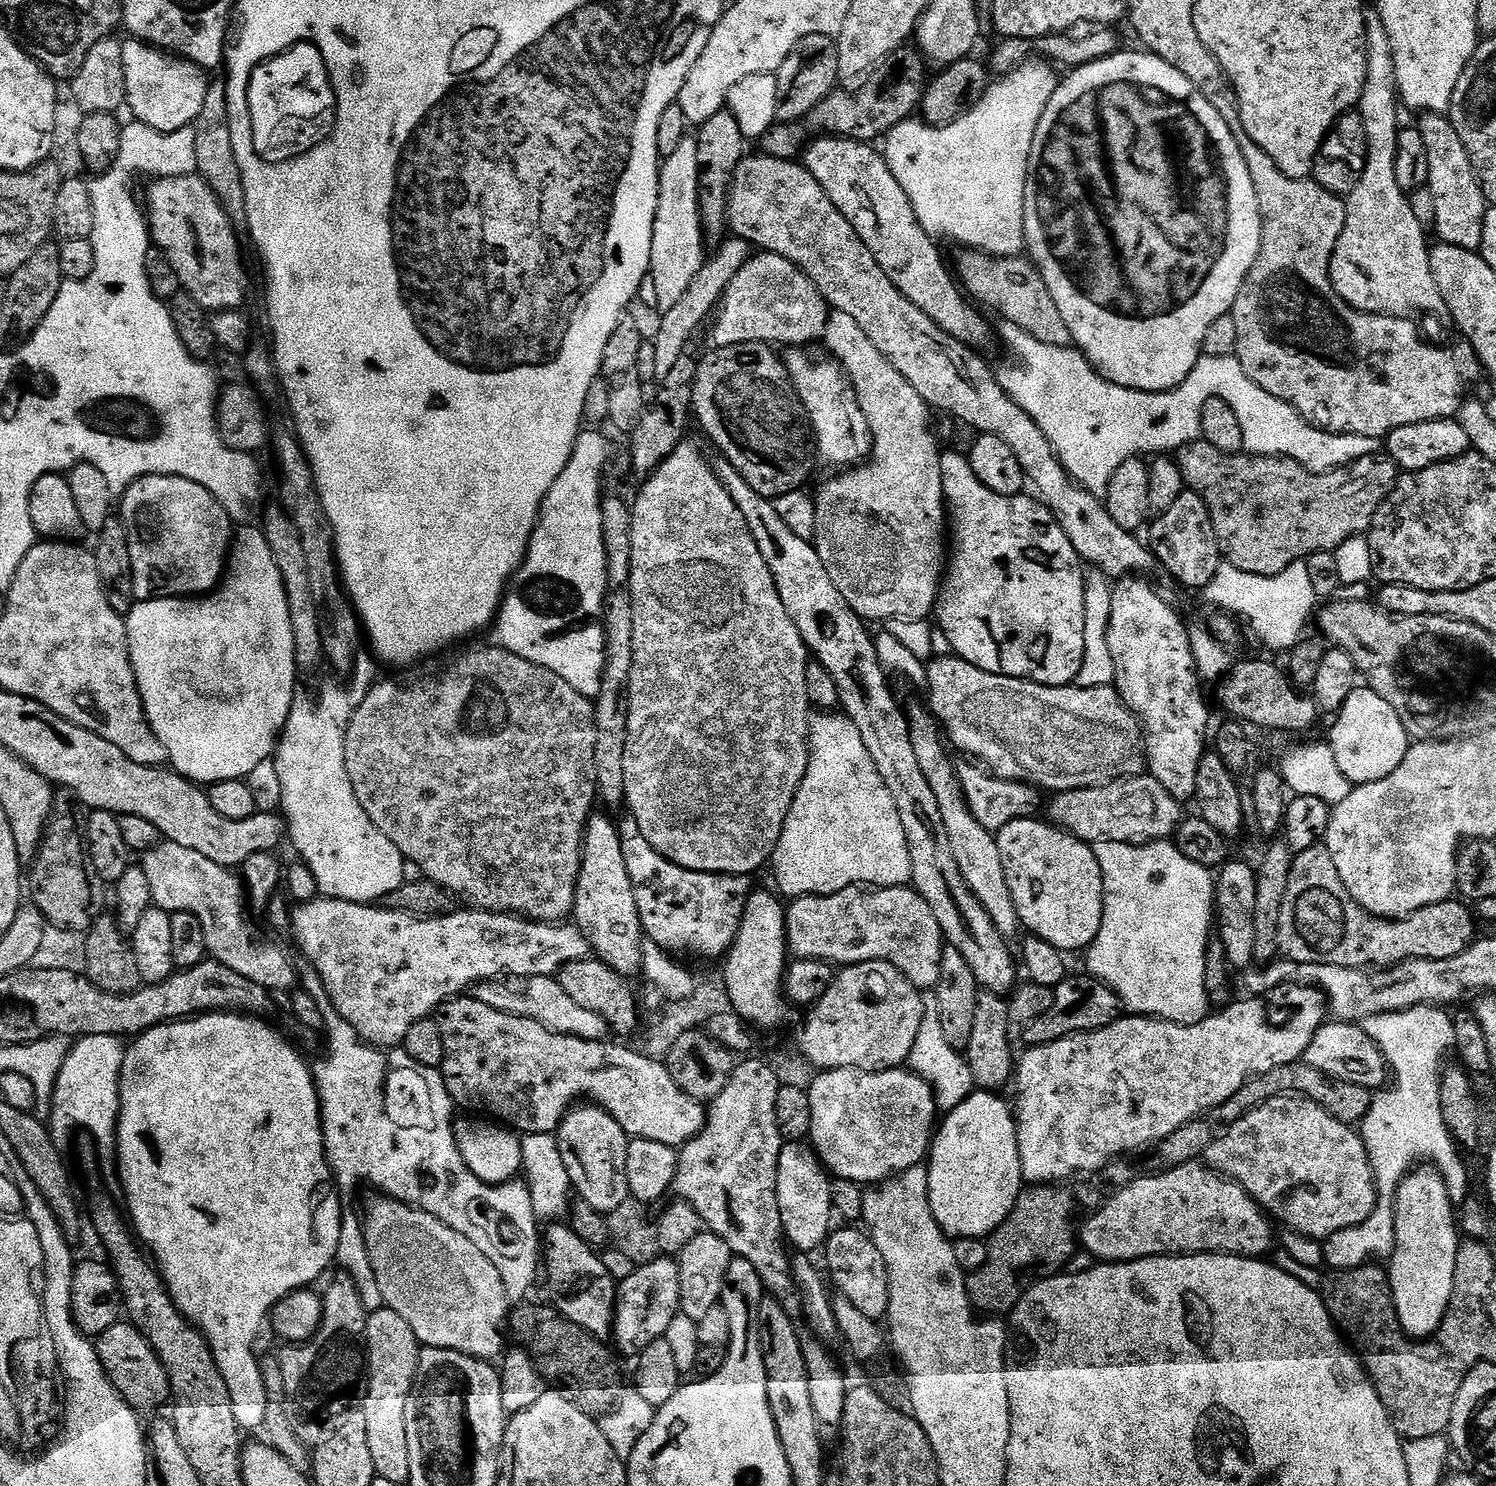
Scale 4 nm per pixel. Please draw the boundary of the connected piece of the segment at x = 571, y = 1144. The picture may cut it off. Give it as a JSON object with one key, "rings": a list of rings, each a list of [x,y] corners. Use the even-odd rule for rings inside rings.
{"rings":[[[595,1106],[573,1107],[564,1116],[554,1135],[569,1182],[579,1199],[589,1203],[596,1212],[609,1214],[629,1203],[626,1182],[626,1154],[630,1137],[614,1122],[609,1112]]]}

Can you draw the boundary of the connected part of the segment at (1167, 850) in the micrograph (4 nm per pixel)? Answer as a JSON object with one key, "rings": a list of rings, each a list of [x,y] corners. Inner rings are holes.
{"rings":[[[1098,842],[1094,845],[1098,866],[1102,866],[1104,879],[1104,917],[1098,930],[1098,938],[1086,949],[1088,956],[1087,971],[1096,979],[1108,985],[1120,999],[1123,1011],[1134,1016],[1151,1016],[1154,1020],[1165,1020],[1182,1026],[1194,1026],[1210,1014],[1210,1001],[1206,990],[1206,958],[1210,937],[1214,932],[1214,876],[1209,869],[1190,862],[1186,854],[1178,851],[1175,843],[1157,842],[1155,844],[1123,844],[1122,842]]]}

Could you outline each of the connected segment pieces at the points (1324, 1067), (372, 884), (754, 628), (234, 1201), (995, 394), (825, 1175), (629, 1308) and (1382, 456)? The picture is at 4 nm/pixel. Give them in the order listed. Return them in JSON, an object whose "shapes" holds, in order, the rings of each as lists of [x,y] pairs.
{"shapes":[[[[1326,1022],[1314,1034],[1314,1038],[1310,1038],[1310,1046],[1306,1046],[1303,1063],[1309,1064],[1314,1070],[1318,1070],[1322,1074],[1326,1074],[1332,1080],[1341,1080],[1342,1082],[1350,1082],[1359,1088],[1369,1090],[1380,1090],[1389,1083],[1390,1069],[1386,1058],[1382,1054],[1382,1050],[1376,1043],[1365,1034],[1363,1027],[1359,1023],[1346,1024],[1343,1022]]],[[[324,684],[317,696],[311,696],[304,690],[297,691],[292,698],[290,714],[284,723],[284,730],[274,749],[274,760],[263,760],[245,777],[253,793],[257,812],[277,813],[280,804],[284,807],[283,819],[286,821],[286,836],[300,851],[299,859],[314,874],[318,882],[318,893],[329,900],[352,900],[355,904],[371,905],[383,901],[398,886],[404,883],[404,856],[366,818],[354,786],[350,786],[350,774],[346,774],[346,730],[350,726],[352,711],[356,709],[357,697],[352,697],[340,684]]],[[[685,442],[685,443],[683,443],[683,444],[679,444],[679,445],[678,445],[678,447],[676,447],[676,449],[674,449],[674,450],[673,450],[673,451],[672,451],[672,452],[671,452],[671,454],[670,454],[670,455],[669,455],[669,456],[667,456],[667,458],[666,458],[666,459],[664,459],[664,460],[663,460],[663,461],[662,461],[662,463],[660,463],[660,464],[659,464],[659,465],[658,465],[658,467],[657,467],[657,468],[655,468],[655,469],[654,469],[654,470],[653,470],[653,472],[652,472],[652,474],[651,474],[651,476],[649,476],[649,477],[647,477],[647,479],[645,479],[645,480],[644,480],[644,481],[643,481],[643,483],[641,483],[641,484],[644,484],[644,485],[642,485],[642,486],[641,486],[641,488],[640,488],[640,493],[638,493],[638,494],[637,494],[637,496],[636,496],[636,501],[635,501],[635,500],[634,500],[634,499],[633,499],[633,500],[632,500],[632,501],[631,501],[631,504],[630,504],[630,507],[631,507],[631,510],[632,510],[632,529],[631,529],[631,530],[630,530],[630,550],[631,550],[631,551],[632,551],[632,561],[631,561],[631,562],[630,562],[630,582],[629,582],[629,583],[628,583],[628,593],[629,593],[629,594],[630,594],[630,595],[631,595],[631,596],[632,596],[632,605],[633,605],[633,606],[634,606],[634,662],[633,662],[633,663],[632,663],[632,665],[631,665],[631,666],[630,666],[630,686],[629,686],[629,687],[628,687],[628,701],[629,701],[629,702],[630,702],[630,722],[629,722],[629,723],[628,723],[628,737],[627,737],[627,738],[626,738],[626,758],[625,758],[625,759],[624,759],[624,761],[623,761],[623,762],[622,762],[622,770],[623,770],[623,771],[624,771],[624,773],[626,773],[626,794],[625,794],[625,795],[624,795],[624,798],[625,798],[625,801],[626,801],[626,808],[628,808],[628,809],[627,809],[627,811],[628,811],[628,812],[629,812],[629,813],[630,813],[630,815],[632,815],[632,816],[633,816],[633,818],[634,818],[634,819],[635,819],[635,820],[636,820],[636,821],[637,821],[637,822],[638,822],[638,830],[642,830],[642,834],[643,834],[643,835],[644,835],[644,837],[645,837],[645,838],[646,838],[646,842],[650,842],[650,846],[654,846],[654,850],[658,850],[658,854],[662,854],[662,855],[663,855],[663,856],[665,856],[665,857],[666,857],[666,859],[668,859],[668,860],[669,860],[669,861],[670,861],[670,862],[674,862],[674,863],[675,863],[675,864],[677,864],[677,865],[678,865],[678,866],[682,866],[682,867],[683,867],[683,868],[685,868],[685,869],[686,869],[686,870],[694,870],[694,871],[695,871],[695,872],[717,872],[717,873],[718,873],[718,874],[722,874],[722,875],[723,875],[723,876],[746,876],[746,877],[751,877],[751,876],[752,876],[752,875],[753,875],[753,873],[752,873],[752,872],[756,872],[756,871],[758,871],[758,870],[759,870],[759,868],[760,868],[760,867],[762,867],[762,866],[763,866],[763,864],[764,864],[764,867],[765,867],[765,865],[767,865],[767,864],[768,864],[768,863],[769,863],[769,861],[771,861],[771,859],[772,859],[772,855],[773,855],[773,854],[774,854],[774,850],[775,850],[775,849],[776,849],[776,847],[777,847],[777,846],[778,846],[778,842],[779,842],[779,841],[780,841],[780,839],[781,839],[781,838],[782,838],[782,826],[786,826],[786,818],[787,818],[787,817],[788,817],[788,815],[789,815],[789,814],[790,814],[790,806],[791,806],[791,805],[792,805],[792,803],[793,803],[793,802],[794,802],[794,798],[795,798],[795,797],[796,797],[796,795],[797,795],[797,794],[798,794],[798,786],[802,786],[802,778],[806,778],[806,770],[807,770],[807,769],[808,769],[808,729],[809,729],[809,727],[810,727],[810,705],[809,705],[809,702],[808,702],[808,695],[807,695],[807,694],[806,694],[806,666],[807,666],[807,665],[808,665],[808,664],[809,664],[809,663],[810,663],[810,653],[809,653],[809,650],[808,650],[808,648],[807,648],[807,647],[806,647],[806,646],[805,646],[805,644],[804,644],[804,639],[803,639],[803,638],[802,638],[802,634],[798,634],[798,626],[794,626],[794,622],[790,622],[790,614],[786,614],[786,606],[782,606],[782,598],[778,598],[778,590],[777,590],[777,589],[776,589],[776,587],[775,587],[775,586],[774,586],[774,574],[770,574],[770,566],[766,566],[766,562],[765,562],[765,560],[764,560],[764,559],[762,559],[762,554],[761,554],[761,553],[760,553],[760,552],[759,552],[759,551],[758,551],[758,542],[754,542],[754,534],[750,534],[750,526],[746,526],[746,518],[742,518],[742,510],[738,510],[738,506],[734,506],[734,498],[730,498],[730,494],[729,494],[729,493],[728,493],[728,492],[727,492],[727,490],[726,490],[726,489],[725,489],[725,488],[724,488],[724,487],[723,487],[723,486],[722,486],[722,482],[721,482],[721,481],[720,481],[720,479],[718,479],[718,478],[717,478],[717,477],[716,477],[716,472],[715,472],[715,471],[714,471],[714,469],[713,469],[713,468],[712,468],[712,466],[711,466],[711,463],[709,463],[709,461],[708,461],[708,460],[707,460],[707,459],[706,459],[706,460],[705,460],[705,461],[704,461],[704,460],[703,460],[703,458],[702,458],[702,457],[700,457],[700,456],[699,456],[699,454],[698,454],[698,453],[696,453],[696,448],[695,448],[695,446],[694,446],[694,445],[692,445],[692,444],[691,444],[691,442]]],[[[210,1012],[207,1016],[194,1016],[191,1020],[177,1020],[175,1024],[163,1024],[157,1028],[152,1028],[149,1032],[143,1032],[141,1036],[135,1037],[127,1045],[124,1053],[124,1061],[122,1062],[122,1074],[120,1075],[120,1117],[116,1120],[116,1150],[114,1153],[114,1160],[120,1163],[120,1184],[124,1187],[125,1200],[123,1200],[123,1203],[126,1205],[127,1215],[130,1217],[131,1227],[134,1229],[139,1243],[150,1253],[151,1259],[160,1273],[160,1279],[163,1280],[164,1286],[172,1296],[172,1300],[178,1306],[178,1310],[191,1324],[195,1324],[200,1329],[200,1333],[208,1341],[208,1347],[212,1349],[214,1362],[218,1366],[218,1370],[230,1390],[230,1402],[234,1406],[234,1422],[238,1422],[238,1426],[245,1433],[259,1433],[266,1422],[266,1406],[268,1405],[266,1402],[266,1386],[262,1386],[260,1362],[252,1349],[257,1336],[261,1335],[263,1328],[260,1327],[263,1326],[264,1320],[266,1324],[272,1309],[281,1300],[285,1300],[291,1292],[298,1292],[312,1286],[312,1283],[328,1267],[333,1267],[336,1259],[336,1251],[338,1250],[338,1234],[342,1234],[342,1222],[344,1221],[342,1207],[340,1208],[340,1199],[342,1199],[342,1196],[336,1187],[332,1168],[328,1165],[328,1156],[324,1153],[324,1127],[320,1121],[320,1095],[316,1093],[316,1082],[312,1079],[312,1068],[310,1064],[307,1064],[300,1057],[299,1050],[278,1029],[271,1028],[267,1024],[268,1022],[267,1019],[246,1016],[239,1012]]],[[[752,154],[745,155],[744,161],[736,167],[736,173],[732,179],[732,187],[728,189],[728,226],[732,236],[740,236],[747,244],[751,244],[753,249],[773,252],[779,256],[784,256],[790,262],[798,265],[808,275],[810,282],[814,282],[814,286],[824,295],[824,299],[828,301],[835,311],[850,314],[850,318],[854,318],[854,322],[858,322],[858,326],[862,326],[862,334],[866,334],[866,338],[870,338],[870,342],[874,342],[874,346],[878,346],[880,353],[888,359],[890,366],[894,366],[894,370],[898,370],[898,374],[902,374],[902,378],[906,378],[906,382],[910,382],[910,386],[914,386],[914,390],[918,390],[918,394],[922,394],[922,398],[928,403],[929,409],[935,410],[937,413],[939,413],[938,411],[945,412],[946,415],[953,416],[956,420],[961,420],[966,427],[973,428],[973,433],[1002,438],[1002,442],[1006,442],[1006,446],[1010,446],[1014,450],[1018,462],[1022,462],[1022,470],[1024,471],[1027,483],[1031,487],[1032,484],[1036,487],[1037,493],[1035,492],[1035,495],[1038,497],[1040,503],[1044,504],[1049,512],[1053,512],[1056,515],[1056,521],[1062,526],[1066,538],[1070,538],[1070,546],[1074,546],[1074,550],[1080,555],[1081,561],[1085,565],[1103,572],[1109,578],[1123,578],[1133,574],[1148,574],[1144,572],[1150,571],[1152,564],[1154,568],[1154,557],[1151,547],[1139,535],[1122,530],[1122,526],[1118,526],[1118,522],[1114,522],[1114,518],[1110,518],[1107,507],[1105,507],[1095,493],[1088,492],[1070,479],[1068,471],[1062,466],[1062,462],[1056,456],[1055,450],[1050,446],[1046,434],[1042,434],[1042,430],[1038,430],[1038,422],[1034,422],[1034,418],[1030,418],[1030,414],[1026,414],[1026,410],[1022,410],[1022,406],[1018,406],[1018,402],[1014,402],[1010,398],[1010,394],[1006,394],[1006,390],[1002,390],[997,373],[993,369],[992,372],[988,369],[987,362],[980,357],[983,355],[979,351],[969,348],[968,345],[958,342],[950,334],[946,334],[946,330],[942,330],[934,322],[930,322],[930,318],[926,318],[926,314],[922,314],[922,310],[918,310],[918,306],[914,306],[914,302],[910,302],[910,298],[906,298],[902,294],[902,290],[898,290],[898,286],[894,286],[894,282],[890,282],[890,278],[886,278],[882,266],[878,266],[878,262],[874,262],[874,254],[870,254],[870,250],[866,250],[866,242],[862,242],[862,238],[858,238],[854,226],[850,226],[850,222],[841,214],[838,206],[834,206],[834,202],[830,202],[826,190],[822,190],[822,186],[818,186],[814,174],[810,174],[803,163],[796,160],[783,160],[782,158],[774,158],[773,156],[765,156],[763,154],[757,154],[757,156],[752,156]]],[[[787,1141],[779,1152],[778,1204],[787,1243],[802,1254],[819,1251],[831,1233],[830,1218],[833,1217],[830,1202],[829,1173],[820,1163],[819,1156],[811,1145],[803,1141]]],[[[659,1258],[637,1267],[630,1278],[619,1281],[616,1293],[616,1320],[612,1324],[614,1348],[621,1357],[639,1356],[650,1342],[663,1340],[670,1330],[670,1322],[680,1312],[680,1266],[675,1259]]],[[[1203,438],[1196,440],[1193,444],[1187,444],[1185,448],[1179,449],[1175,453],[1175,458],[1180,464],[1185,485],[1191,491],[1197,492],[1210,510],[1210,518],[1214,522],[1214,534],[1218,538],[1221,557],[1238,570],[1242,570],[1246,574],[1258,574],[1259,576],[1277,576],[1282,574],[1282,570],[1286,570],[1292,564],[1307,560],[1309,556],[1314,555],[1316,552],[1336,552],[1338,548],[1349,543],[1353,537],[1363,537],[1374,522],[1374,514],[1378,514],[1378,506],[1382,506],[1382,502],[1390,495],[1392,487],[1398,479],[1396,463],[1383,451],[1375,452],[1366,458],[1356,460],[1346,468],[1333,468],[1330,472],[1319,474],[1311,472],[1309,468],[1303,468],[1301,464],[1285,456],[1253,456],[1251,454],[1228,456],[1222,450],[1218,450],[1218,446],[1210,446],[1210,442],[1206,442]]]]}

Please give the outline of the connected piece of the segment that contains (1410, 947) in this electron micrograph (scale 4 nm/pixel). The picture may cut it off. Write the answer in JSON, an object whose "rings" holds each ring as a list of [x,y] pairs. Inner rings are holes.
{"rings":[[[1315,846],[1292,858],[1290,886],[1286,889],[1286,902],[1282,902],[1282,918],[1278,922],[1280,956],[1296,964],[1325,964],[1365,970],[1395,968],[1407,960],[1454,958],[1465,952],[1478,936],[1477,917],[1469,905],[1468,908],[1459,904],[1456,898],[1449,898],[1434,906],[1422,906],[1422,910],[1410,913],[1403,920],[1381,920],[1379,916],[1371,916],[1363,906],[1354,902],[1350,890],[1346,890],[1342,878],[1338,878],[1334,858],[1330,858],[1327,847]]]}

